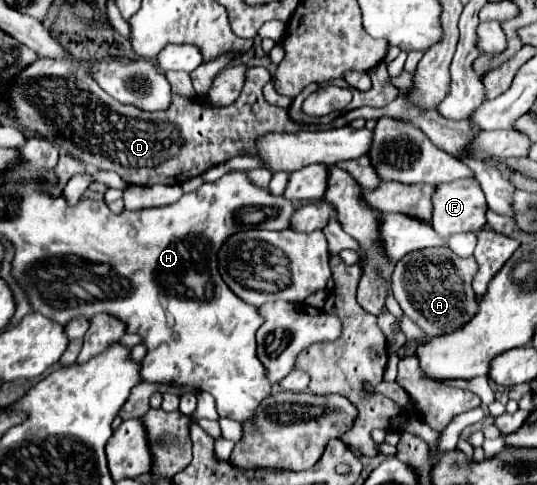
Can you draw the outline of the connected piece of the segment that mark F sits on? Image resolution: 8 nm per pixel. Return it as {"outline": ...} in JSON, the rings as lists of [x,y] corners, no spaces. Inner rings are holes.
{"outline":[[[458,179],[450,183],[436,185],[436,191],[432,195],[432,227],[440,237],[450,237],[454,233],[462,231],[478,231],[486,225],[486,199],[480,189],[480,183],[476,179]]]}

